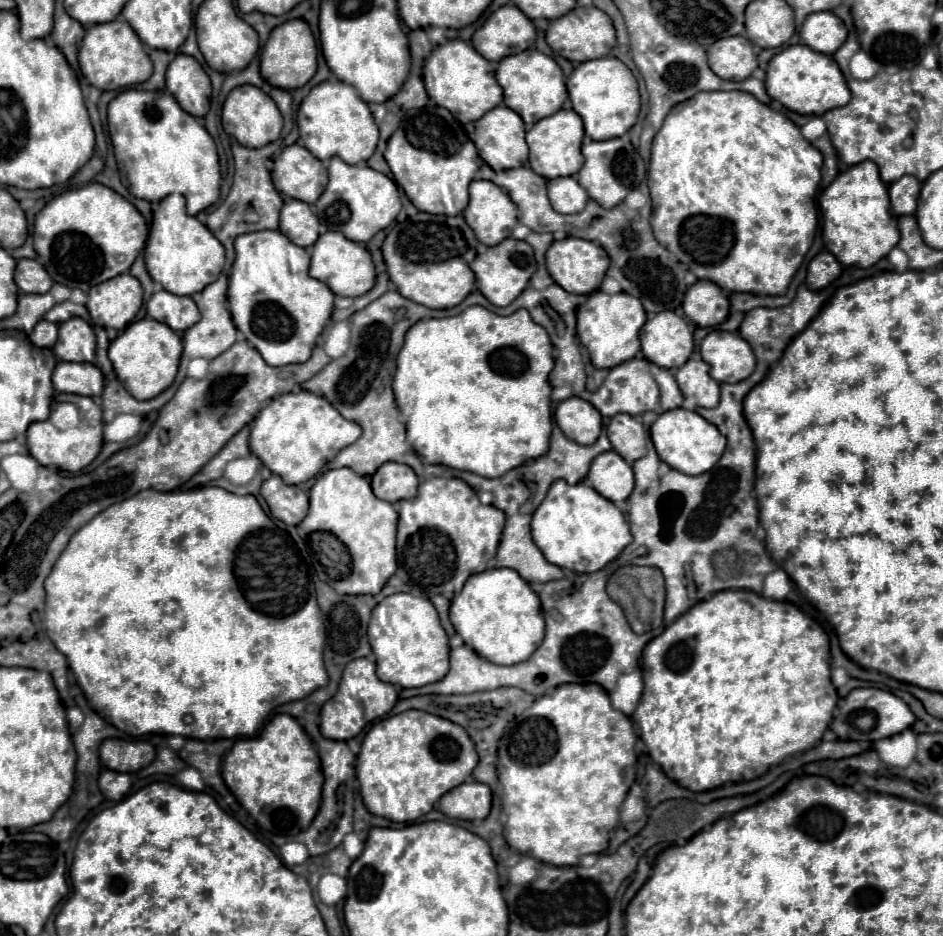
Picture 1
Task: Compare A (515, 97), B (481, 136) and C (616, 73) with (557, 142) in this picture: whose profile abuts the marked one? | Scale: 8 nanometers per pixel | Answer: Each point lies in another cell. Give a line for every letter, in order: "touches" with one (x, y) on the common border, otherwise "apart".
A: touches (543, 118)
B: touches (527, 146)
C: touches (581, 120)

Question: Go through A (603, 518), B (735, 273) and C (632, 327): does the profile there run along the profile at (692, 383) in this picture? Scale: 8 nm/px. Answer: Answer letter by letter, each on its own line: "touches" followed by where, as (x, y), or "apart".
A: apart
B: apart
C: apart

